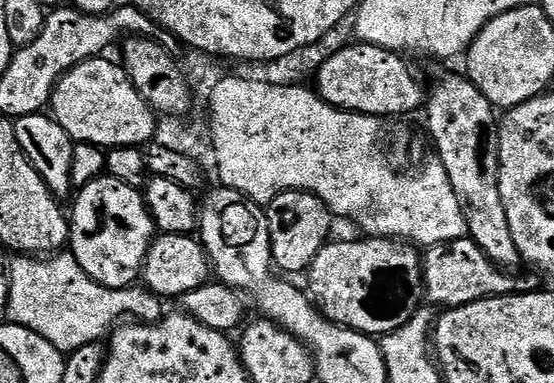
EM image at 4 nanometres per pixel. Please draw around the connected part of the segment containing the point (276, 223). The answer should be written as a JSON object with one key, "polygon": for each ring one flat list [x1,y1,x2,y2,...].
{"polygon":[[293,189,289,193,280,193,275,200,268,202,267,216,274,266,278,270,281,268,285,275,304,274,313,264,315,255,319,255,319,251,330,240,329,228,335,224,335,218,329,212,329,206,322,197]]}

